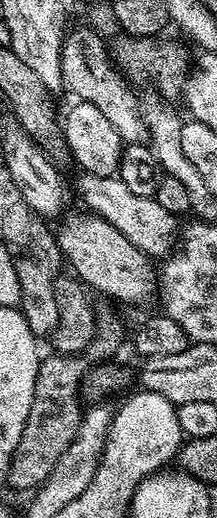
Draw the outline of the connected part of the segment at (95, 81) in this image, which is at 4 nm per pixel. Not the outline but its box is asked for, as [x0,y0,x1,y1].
[60,24,148,144]

